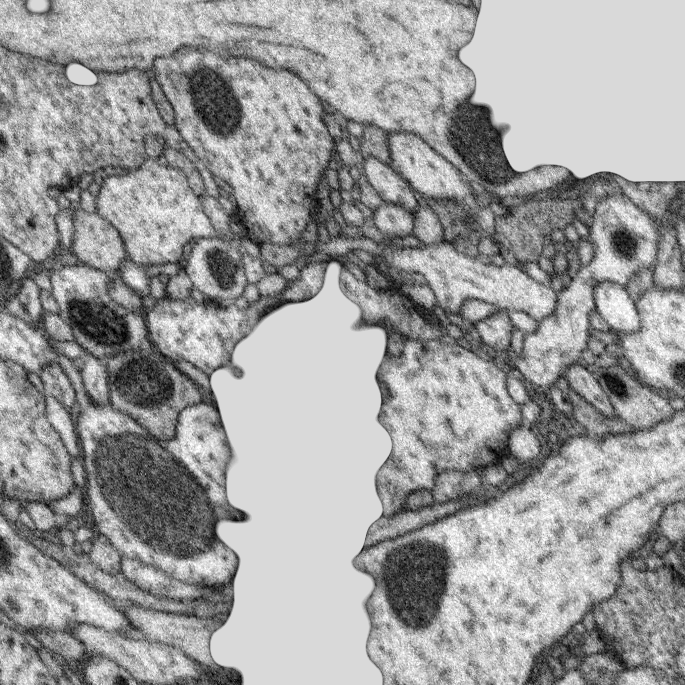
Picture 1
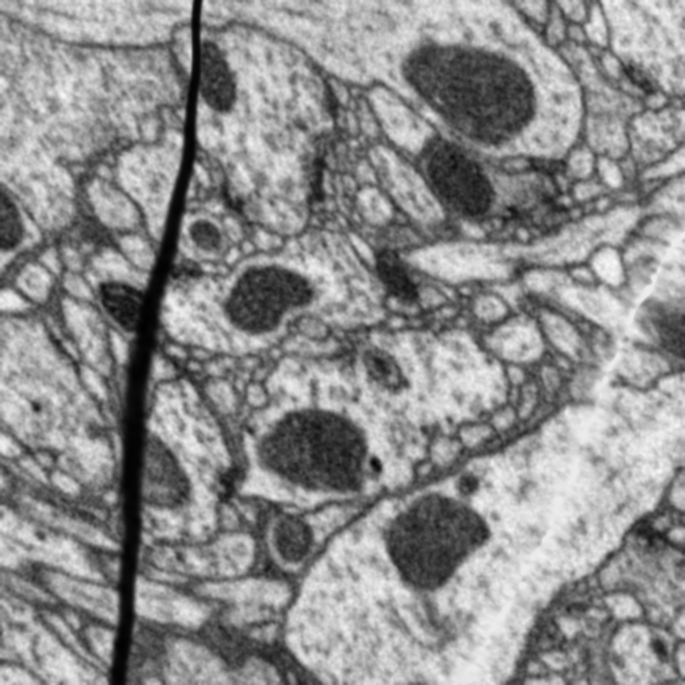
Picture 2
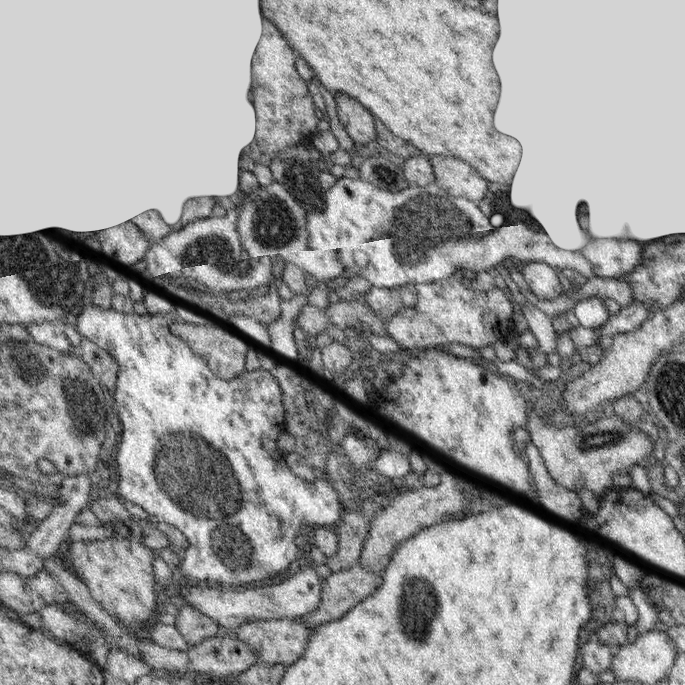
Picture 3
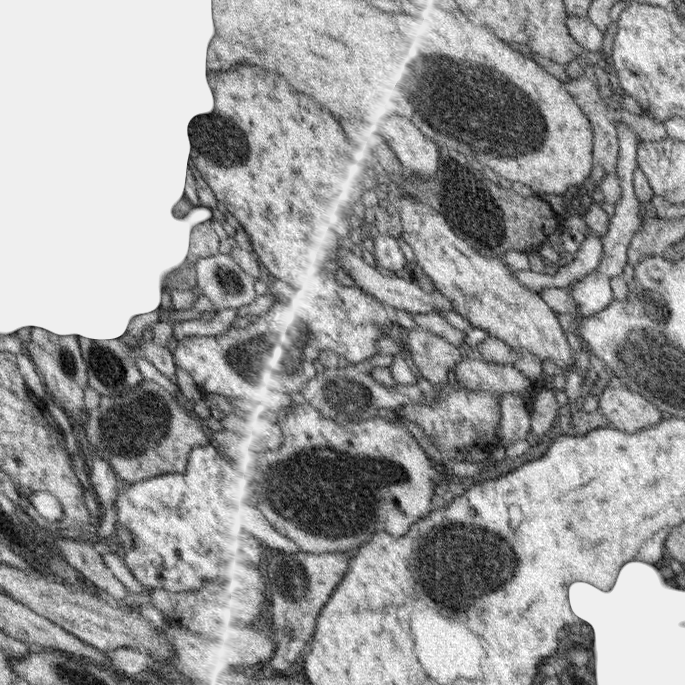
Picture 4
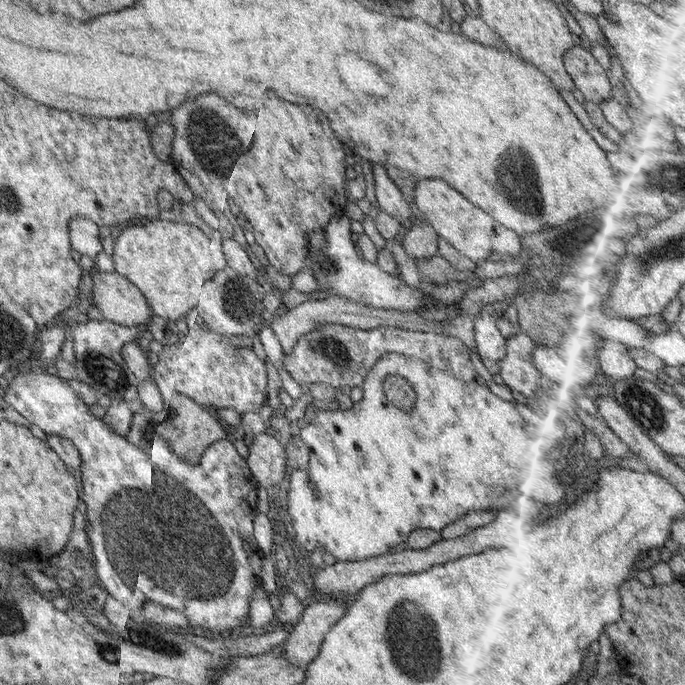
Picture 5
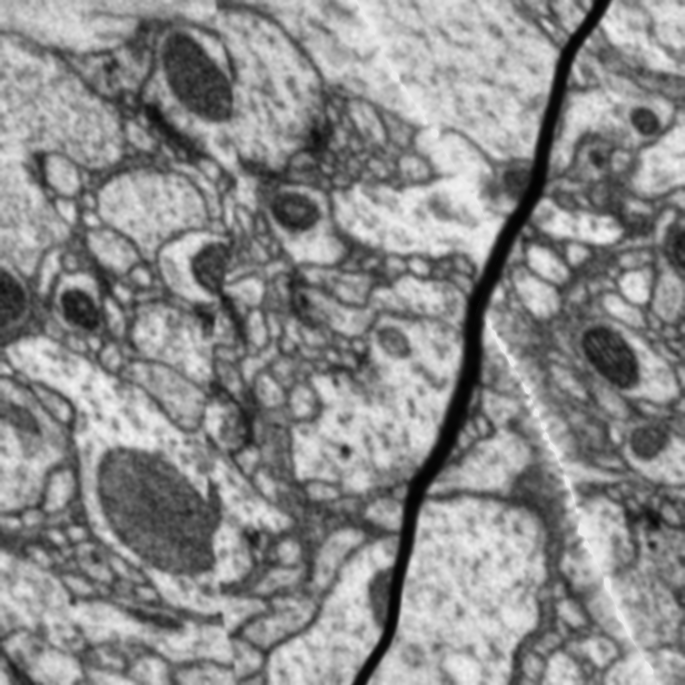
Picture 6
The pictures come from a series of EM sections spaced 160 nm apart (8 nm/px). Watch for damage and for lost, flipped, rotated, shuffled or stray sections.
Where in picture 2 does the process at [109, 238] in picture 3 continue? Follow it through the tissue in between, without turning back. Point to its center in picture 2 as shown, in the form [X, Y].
[110, 206]

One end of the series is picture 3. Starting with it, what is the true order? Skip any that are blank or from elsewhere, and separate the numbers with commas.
3, 6, 5, 1, 2, 4

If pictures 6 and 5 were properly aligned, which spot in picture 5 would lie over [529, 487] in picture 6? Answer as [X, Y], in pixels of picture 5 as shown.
[567, 531]

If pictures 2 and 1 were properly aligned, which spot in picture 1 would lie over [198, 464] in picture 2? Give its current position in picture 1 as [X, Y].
[218, 501]

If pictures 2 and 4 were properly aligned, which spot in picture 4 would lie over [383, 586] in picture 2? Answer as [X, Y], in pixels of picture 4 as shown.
[395, 615]

